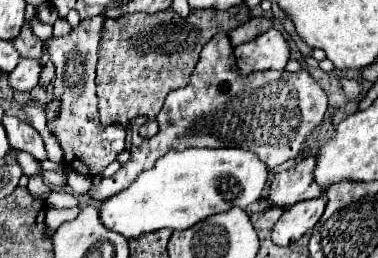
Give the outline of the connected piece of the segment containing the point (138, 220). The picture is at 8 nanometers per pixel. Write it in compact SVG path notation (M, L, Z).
M188 148L164 154L154 168L142 172L130 188L110 196L100 218L104 226L126 236L138 238L144 232L160 228L186 230L212 214L228 212L228 208L246 208L256 202L268 182L268 166L250 150L242 148Z

